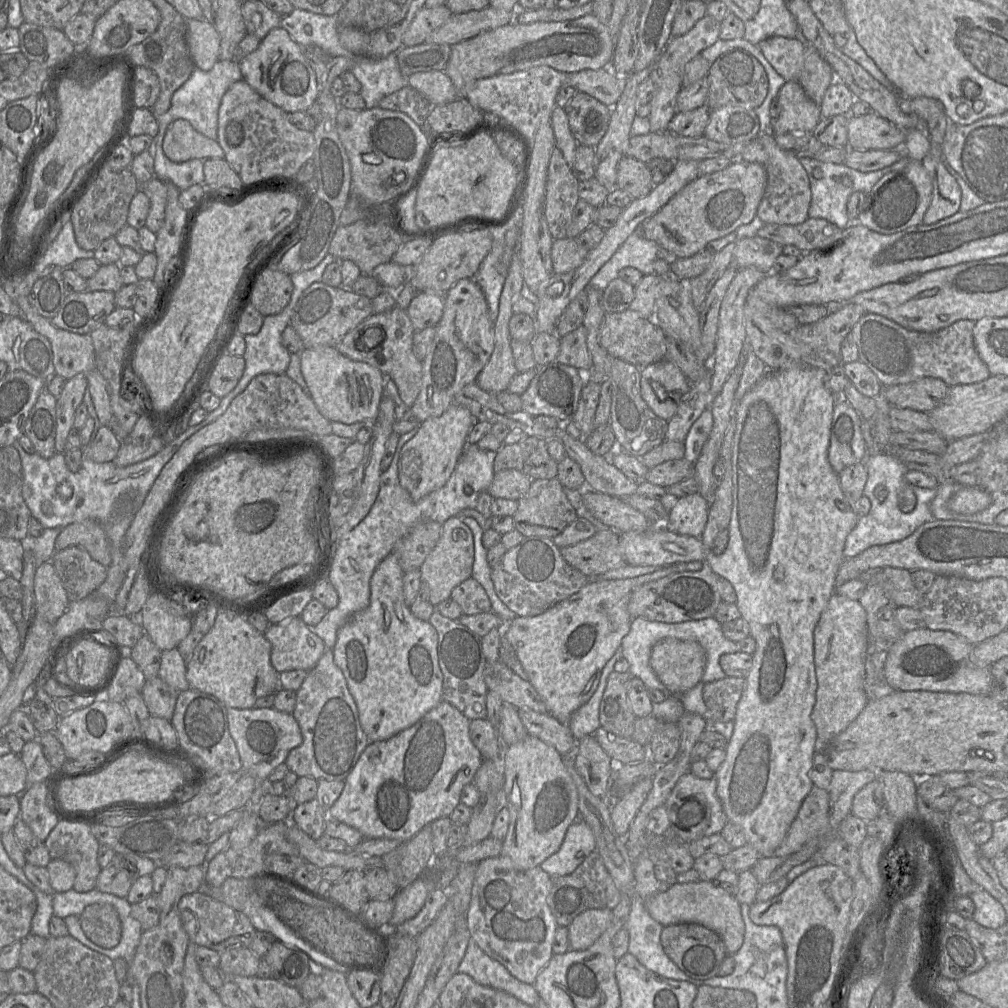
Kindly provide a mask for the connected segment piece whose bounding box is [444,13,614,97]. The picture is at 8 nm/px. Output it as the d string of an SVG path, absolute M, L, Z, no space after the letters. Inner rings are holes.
M592 13L572 20L534 22L520 24L511 22L496 29L451 46L450 56L444 72L451 79L458 97L467 97L468 87L474 81L499 74L510 74L532 67L546 65L562 72L579 72L585 69L600 69L612 60L614 43L608 28Z

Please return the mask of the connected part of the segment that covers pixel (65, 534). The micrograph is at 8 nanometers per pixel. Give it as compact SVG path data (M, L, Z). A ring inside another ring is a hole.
M95 520L72 523L62 529L55 541L55 550L70 546L83 547L90 556L105 567L111 563L109 542L105 530Z

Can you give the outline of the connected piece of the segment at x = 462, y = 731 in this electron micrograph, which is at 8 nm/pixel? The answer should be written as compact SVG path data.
M442 700L411 727L393 737L370 742L344 780L344 788L326 816L357 829L364 839L386 838L408 841L425 825L450 817L460 803L462 789L473 782L483 757L471 740L470 721L457 708Z

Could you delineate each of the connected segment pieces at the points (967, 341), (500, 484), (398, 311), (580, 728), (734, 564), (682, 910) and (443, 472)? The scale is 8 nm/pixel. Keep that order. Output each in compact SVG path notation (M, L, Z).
M866 313L853 326L851 333L858 346L859 360L875 373L882 386L935 377L953 387L981 382L991 376L974 344L975 322L959 320L936 332L919 332L908 330L882 315Z
M515 469L496 472L488 488L489 494L495 498L518 500L529 489L532 479Z
M395 306L383 313L372 313L350 330L335 347L349 359L365 362L390 377L403 403L411 408L421 389L423 377L422 362L412 351L414 333L415 329L407 311Z
M606 665L601 672L599 685L593 696L571 715L568 722L568 726L577 741L587 735L593 735L600 727L599 706L607 686L608 677L603 676L605 669Z
M796 366L782 370L768 370L757 383L748 390L734 407L731 425L735 425L732 449L732 512L728 526L729 542L722 554L715 554L707 549L701 538L682 535L667 528L651 528L645 532L619 533L619 544L624 560L633 566L665 567L675 563L699 561L708 565L717 577L727 579L736 592L736 605L741 618L750 629L750 636L756 641L753 653L753 666L745 678L746 684L737 704L734 719L734 729L726 746L726 757L715 772L717 795L723 806L727 821L739 825L745 834L746 842L752 845L761 857L773 856L781 845L787 832L795 820L803 800L809 794L814 784L809 777L813 758L818 750L817 729L811 718L816 702L817 677L814 663L814 629L825 609L829 599L835 593L835 580L838 570L845 560L843 551L849 533L855 528L859 515L849 506L840 486L839 473L835 472L828 460L831 424L836 396L827 388L822 377L822 371L812 366Z
M713 881L675 883L667 891L647 898L645 907L649 915L663 927L696 923L711 929L721 937L728 955L734 955L743 944L745 925L741 915L741 905L735 895L716 886Z
M451 405L440 416L430 417L418 426L417 433L400 452L398 479L414 501L443 487L466 448L468 433L477 422L472 413L460 405Z

